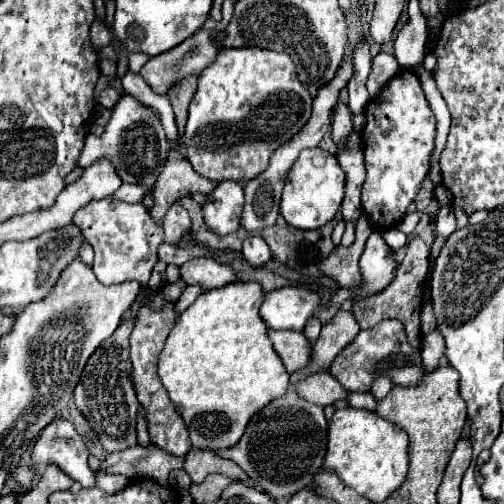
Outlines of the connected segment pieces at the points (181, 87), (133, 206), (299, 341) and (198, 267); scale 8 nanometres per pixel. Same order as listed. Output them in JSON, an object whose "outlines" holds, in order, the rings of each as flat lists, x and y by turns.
{"outlines":[[[190,75,186,79,182,79,180,83,176,83,170,91,168,91,168,99,172,103,174,115,176,115,176,125,178,125,178,137,182,137,184,127,186,127,186,119,188,119,188,105,192,101,196,93,196,75]],[[105,197,81,207,72,221,94,249,92,271,100,283,114,285,136,279,142,285,148,285,152,267,158,261,158,247,164,243,164,233,162,225,152,219,150,211,142,203,126,203,116,197]],[[268,329,268,337,270,337,274,351,280,355,288,373,294,373,296,369,300,369,308,363,312,347,308,345,308,341,302,333]],[[192,259,180,267,180,279,186,285,198,285,202,291,210,291,236,281,236,273,214,259]]]}

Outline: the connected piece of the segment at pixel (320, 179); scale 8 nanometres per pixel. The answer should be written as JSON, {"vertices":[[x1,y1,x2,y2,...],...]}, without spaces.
{"vertices":[[320,147,302,151,300,157,294,161,286,175,282,201,280,201,280,215,296,229,320,229,322,225,330,223,340,209,344,199,344,171,338,165,336,157,322,151]]}

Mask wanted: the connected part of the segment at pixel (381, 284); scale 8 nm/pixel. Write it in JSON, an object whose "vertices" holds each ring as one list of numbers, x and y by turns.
{"vertices":[[372,233,366,249,359,259,360,271,362,273,362,285,357,290,347,290,339,288,339,291,325,305,341,305,345,300,352,300,358,294,370,295,370,293,380,293,394,281,398,261,390,245,382,239,380,233]]}

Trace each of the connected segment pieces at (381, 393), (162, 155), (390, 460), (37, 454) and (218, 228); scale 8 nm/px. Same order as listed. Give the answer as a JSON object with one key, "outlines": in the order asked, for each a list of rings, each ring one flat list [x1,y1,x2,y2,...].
{"outlines":[[[378,377,378,381,374,381,374,385,370,385,370,391,374,393,374,399,384,399,388,395,388,391,392,389,390,381,386,381,386,377]],[[124,95,114,107,112,119,106,125,104,135,86,137,86,145,78,157,78,167,88,167,90,161,108,157,114,163,124,183,140,183,140,185,152,187,166,161,166,151,168,151,168,139,162,129,162,123,156,117,152,117,150,109,146,109,134,97]],[[338,409,328,431,328,451,324,459,326,469,334,469,338,477,360,495,374,503,386,501,408,475,408,435,404,429,382,419,368,409]],[[56,419,42,429,38,441,34,443,32,465,38,467,40,463,56,463,64,473,80,481,84,489,90,489,96,481,94,471,88,467,88,457,88,445,74,425,64,419]],[[222,181,206,199,202,213,204,225,218,233,228,235,238,231,244,205,244,189,236,181]]]}

